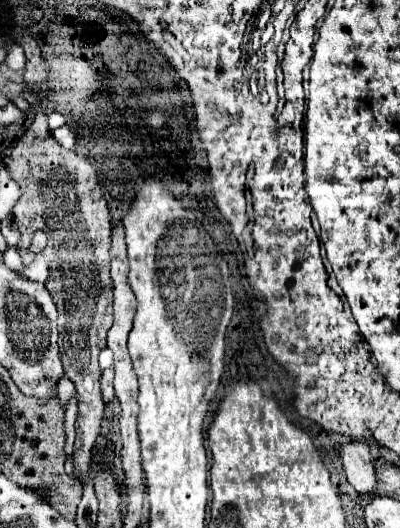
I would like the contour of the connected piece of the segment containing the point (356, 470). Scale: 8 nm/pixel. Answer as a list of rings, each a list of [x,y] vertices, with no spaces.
[[[342,440],[336,444],[336,448],[342,456],[342,466],[348,482],[360,494],[372,492],[376,486],[376,472],[374,472],[374,462],[370,458],[370,448],[364,442],[356,440]]]

